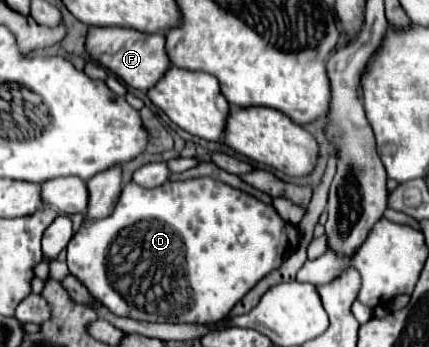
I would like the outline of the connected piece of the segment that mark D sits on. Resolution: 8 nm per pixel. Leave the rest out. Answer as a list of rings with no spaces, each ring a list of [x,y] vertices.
[[[192,178],[182,182],[166,182],[158,188],[140,188],[134,182],[128,182],[122,188],[122,194],[114,206],[114,212],[104,220],[84,220],[80,230],[74,234],[74,238],[68,244],[68,268],[88,290],[92,290],[92,296],[98,298],[104,306],[108,306],[118,316],[128,316],[134,320],[146,320],[146,322],[168,322],[168,324],[212,324],[228,316],[228,312],[272,270],[280,268],[282,262],[296,250],[300,244],[302,232],[298,226],[286,222],[280,218],[274,206],[264,204],[262,200],[254,198],[252,194],[246,194],[242,190],[236,190],[220,180],[214,178]]]

